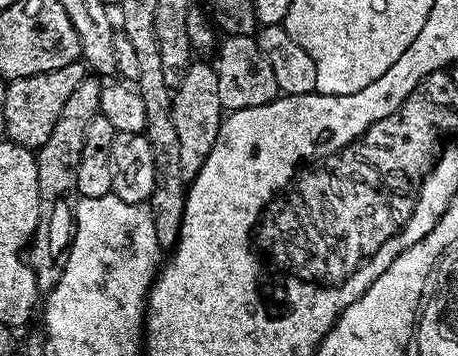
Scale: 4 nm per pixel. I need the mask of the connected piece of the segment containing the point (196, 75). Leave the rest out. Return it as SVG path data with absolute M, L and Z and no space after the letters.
M201 60L194 61L183 76L183 80L175 87L173 119L175 132L179 135L179 168L183 168L186 179L192 180L203 168L219 136L219 128L223 121L223 111L219 100L219 80L216 69L210 63L208 66Z

